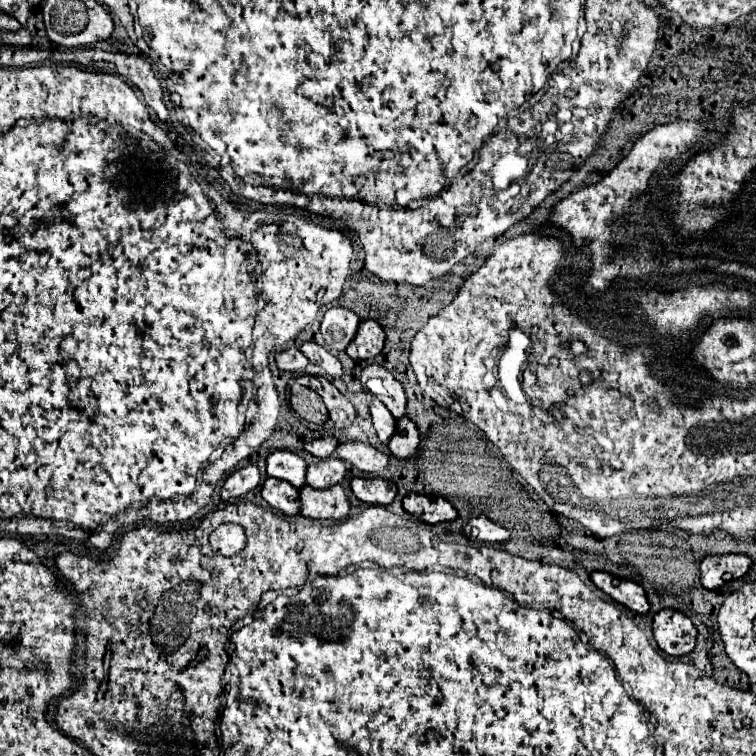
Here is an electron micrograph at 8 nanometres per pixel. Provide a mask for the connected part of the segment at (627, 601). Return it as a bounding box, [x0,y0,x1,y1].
[590,570,650,614]

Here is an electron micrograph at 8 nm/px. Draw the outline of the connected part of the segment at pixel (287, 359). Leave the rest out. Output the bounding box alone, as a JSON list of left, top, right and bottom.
[276,348,310,374]

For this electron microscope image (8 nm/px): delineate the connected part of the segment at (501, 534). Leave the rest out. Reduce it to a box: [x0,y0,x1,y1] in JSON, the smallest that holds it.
[464,516,510,544]

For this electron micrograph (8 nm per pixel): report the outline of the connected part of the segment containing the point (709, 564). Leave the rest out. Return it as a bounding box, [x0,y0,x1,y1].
[700,554,752,590]

